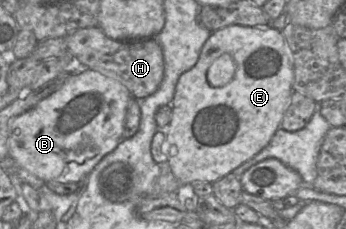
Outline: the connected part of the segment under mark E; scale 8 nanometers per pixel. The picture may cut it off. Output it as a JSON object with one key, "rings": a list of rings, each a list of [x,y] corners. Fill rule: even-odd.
{"rings":[[[229,25],[216,31],[212,31],[209,38],[204,43],[197,63],[188,71],[184,72],[178,79],[172,106],[172,119],[169,124],[167,136],[163,144],[163,152],[167,156],[169,167],[174,176],[181,185],[192,184],[193,182],[214,183],[231,173],[244,162],[248,161],[263,148],[265,148],[278,128],[281,128],[281,122],[290,105],[291,97],[294,93],[294,68],[292,58],[288,52],[286,40],[282,32],[271,27],[251,27],[244,25]],[[222,54],[230,54],[236,63],[236,71],[233,79],[223,87],[212,87],[207,80],[207,72],[211,64]]]}

